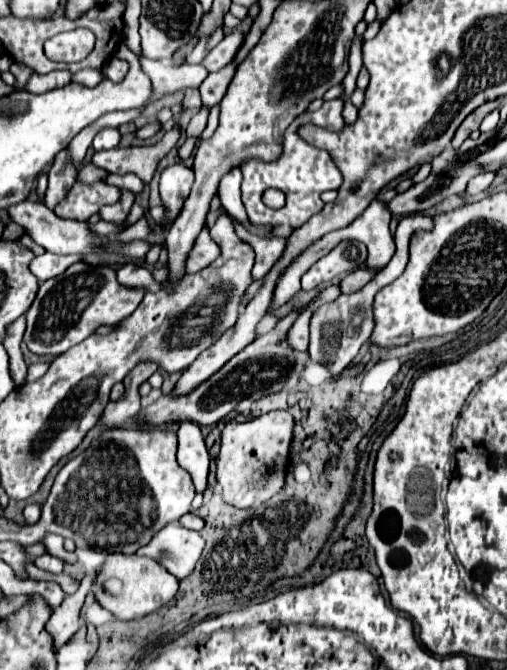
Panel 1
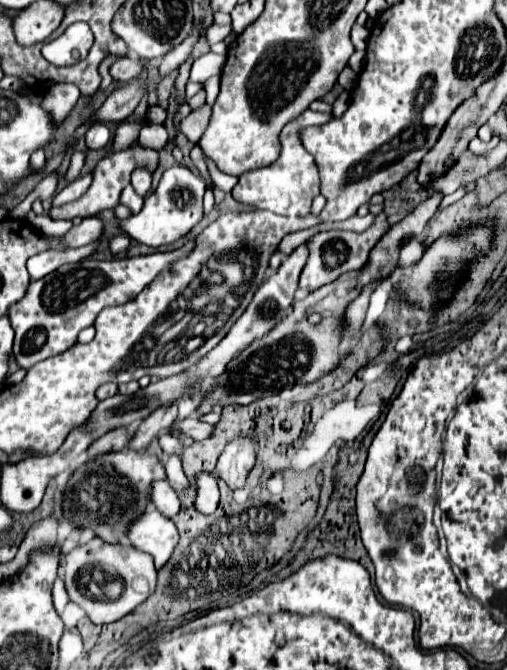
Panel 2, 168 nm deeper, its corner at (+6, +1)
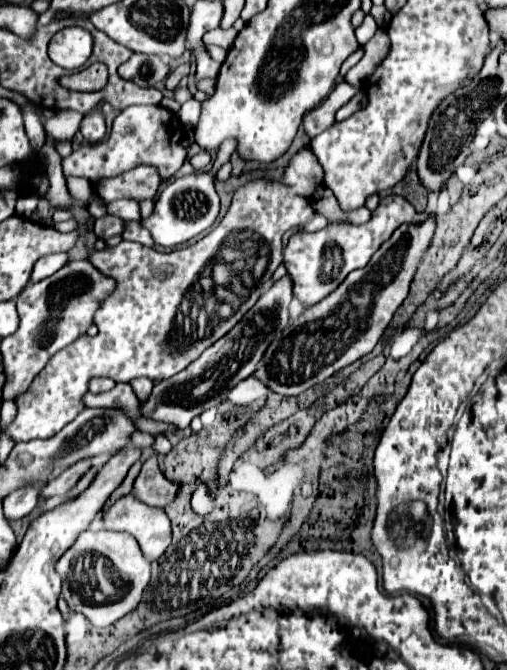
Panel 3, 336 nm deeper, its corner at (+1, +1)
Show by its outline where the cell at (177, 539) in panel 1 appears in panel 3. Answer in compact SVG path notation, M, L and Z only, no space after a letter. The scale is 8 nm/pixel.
M133 493L121 497L105 513L105 527L131 533L149 561L157 561L171 545L171 523L165 511L145 505Z

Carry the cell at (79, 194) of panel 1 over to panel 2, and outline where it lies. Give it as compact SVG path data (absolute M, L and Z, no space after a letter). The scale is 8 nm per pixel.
M134 145L122 153L114 153L110 157L106 157L106 161L98 161L96 169L92 171L92 185L90 189L74 203L68 203L64 207L58 207L58 209L52 209L50 211L50 217L54 219L74 219L74 217L90 217L102 209L114 209L118 205L118 199L120 199L120 191L130 183L130 175L134 169L138 167L144 167L148 169L150 173L154 173L158 169L158 151L152 151L152 149L146 149L146 147L140 147L140 145Z

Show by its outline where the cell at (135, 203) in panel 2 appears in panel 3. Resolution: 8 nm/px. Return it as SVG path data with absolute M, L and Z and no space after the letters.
M119 199L119 201L111 201L107 205L107 213L109 215L117 215L125 221L139 221L141 219L141 211L139 211L139 203L135 199Z

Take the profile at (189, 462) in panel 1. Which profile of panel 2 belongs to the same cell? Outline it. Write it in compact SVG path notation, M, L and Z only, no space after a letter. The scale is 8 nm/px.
M160 433L158 435L158 443L160 443L160 447L162 447L162 451L166 455L172 455L172 453L182 455L182 451L184 451L184 445L182 445L180 437L172 435L172 433Z

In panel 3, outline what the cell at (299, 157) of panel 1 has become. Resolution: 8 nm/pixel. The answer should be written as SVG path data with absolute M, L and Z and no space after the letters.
M301 147L287 163L279 183L293 189L301 197L313 199L315 191L323 187L323 169L315 153L309 147Z

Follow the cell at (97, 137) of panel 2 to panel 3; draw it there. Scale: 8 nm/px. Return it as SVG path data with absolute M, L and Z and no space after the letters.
M99 107L83 117L79 131L81 131L81 135L85 137L87 143L103 141L103 137L105 137L105 119L103 119Z

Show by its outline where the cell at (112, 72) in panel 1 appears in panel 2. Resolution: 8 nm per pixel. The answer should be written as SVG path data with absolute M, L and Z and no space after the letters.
M122 57L110 67L112 79L116 79L120 83L128 83L132 79L138 79L142 75L142 71L144 71L144 63L140 59L130 59L130 57Z

